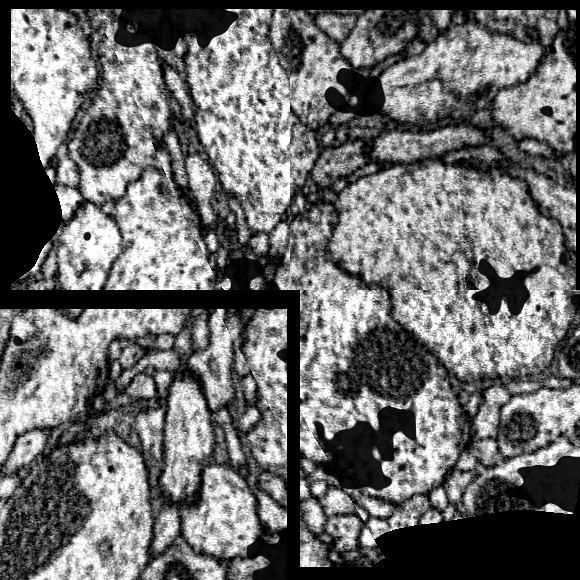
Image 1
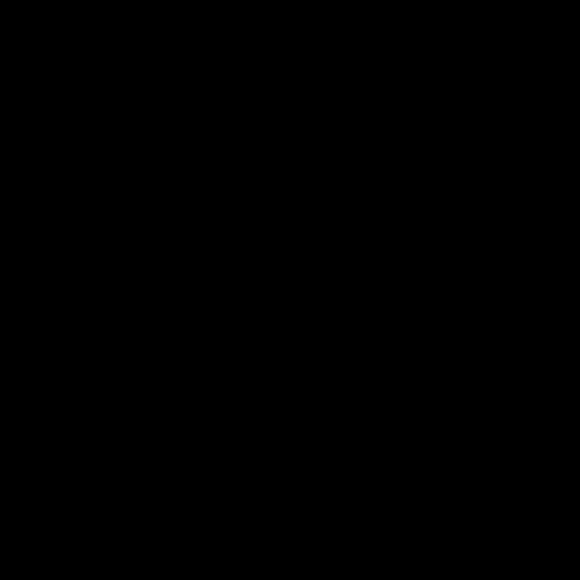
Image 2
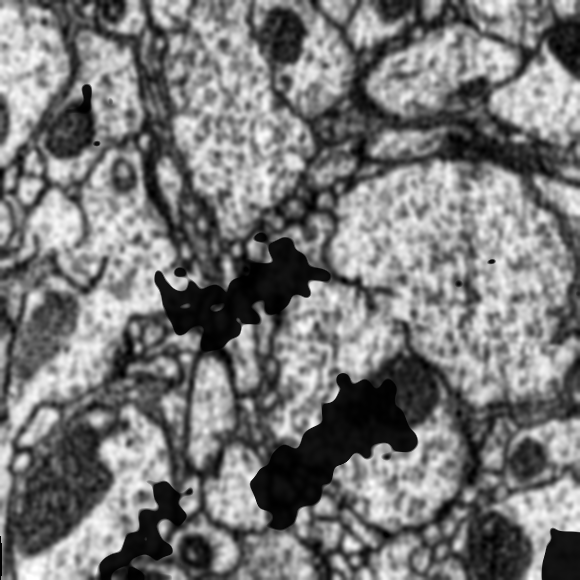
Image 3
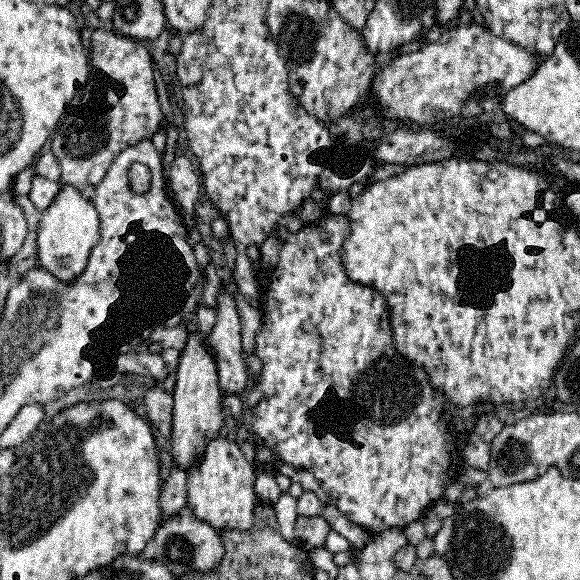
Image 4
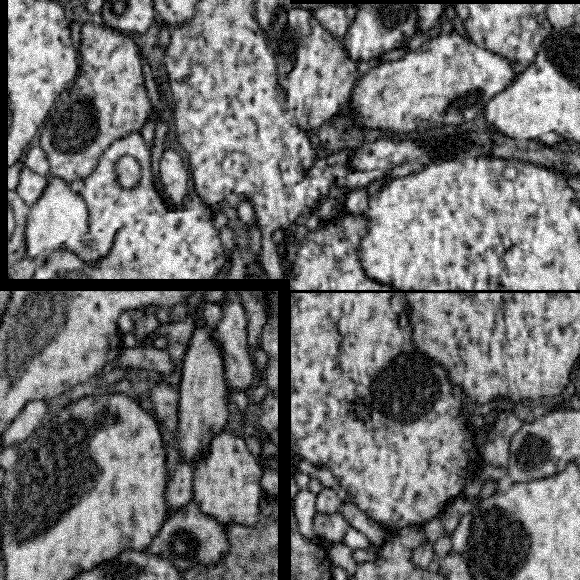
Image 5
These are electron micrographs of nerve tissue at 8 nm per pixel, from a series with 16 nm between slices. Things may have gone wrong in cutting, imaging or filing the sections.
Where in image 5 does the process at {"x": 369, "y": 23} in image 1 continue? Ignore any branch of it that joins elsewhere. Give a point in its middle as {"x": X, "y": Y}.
{"x": 389, "y": 22}

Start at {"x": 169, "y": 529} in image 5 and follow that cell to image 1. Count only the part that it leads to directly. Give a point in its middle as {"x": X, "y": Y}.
{"x": 184, "y": 577}

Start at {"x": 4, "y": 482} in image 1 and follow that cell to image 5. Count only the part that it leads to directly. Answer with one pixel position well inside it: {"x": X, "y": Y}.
{"x": 8, "y": 459}

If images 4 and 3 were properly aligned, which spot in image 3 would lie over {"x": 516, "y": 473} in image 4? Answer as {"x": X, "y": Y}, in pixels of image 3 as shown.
{"x": 532, "y": 475}

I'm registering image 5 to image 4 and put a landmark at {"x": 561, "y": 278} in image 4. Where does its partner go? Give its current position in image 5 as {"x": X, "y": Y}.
{"x": 579, "y": 276}

